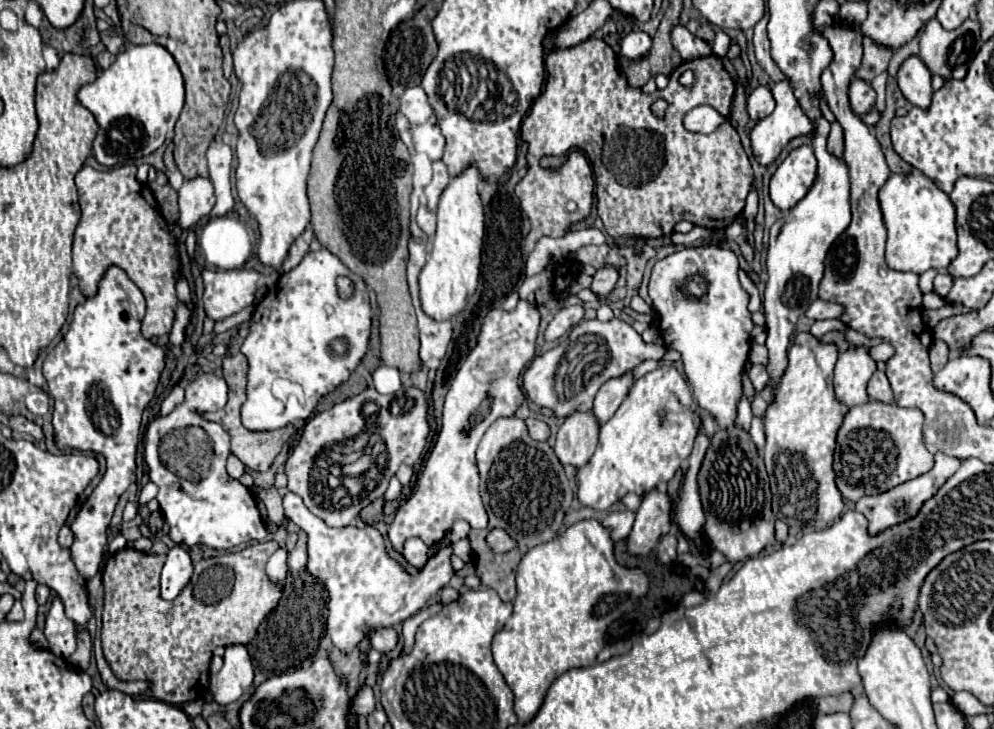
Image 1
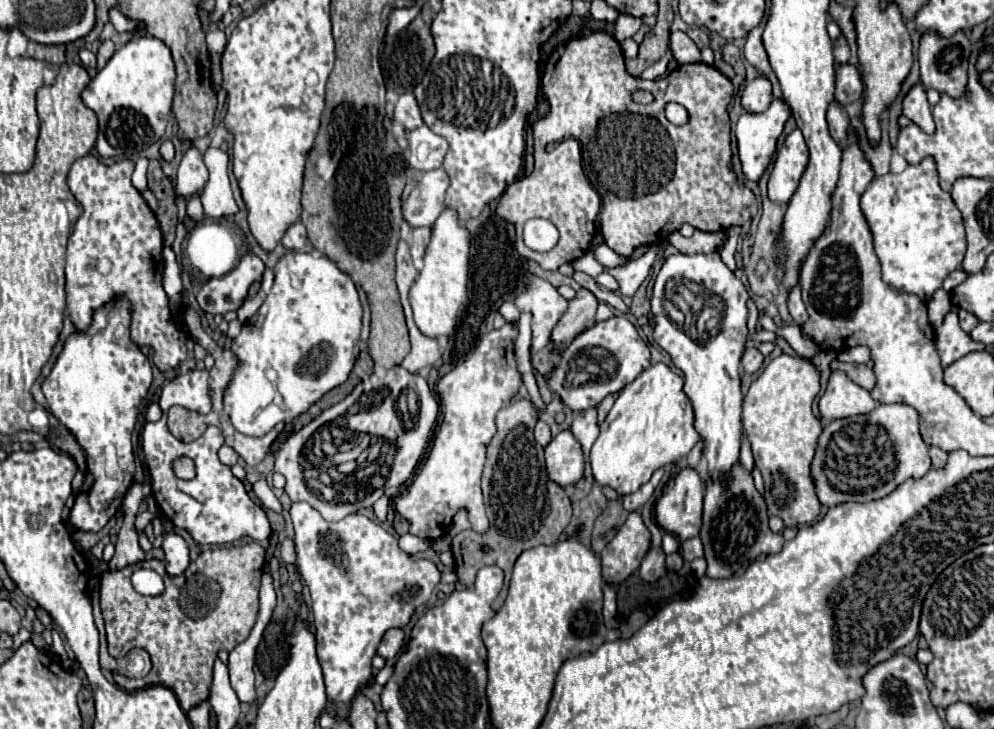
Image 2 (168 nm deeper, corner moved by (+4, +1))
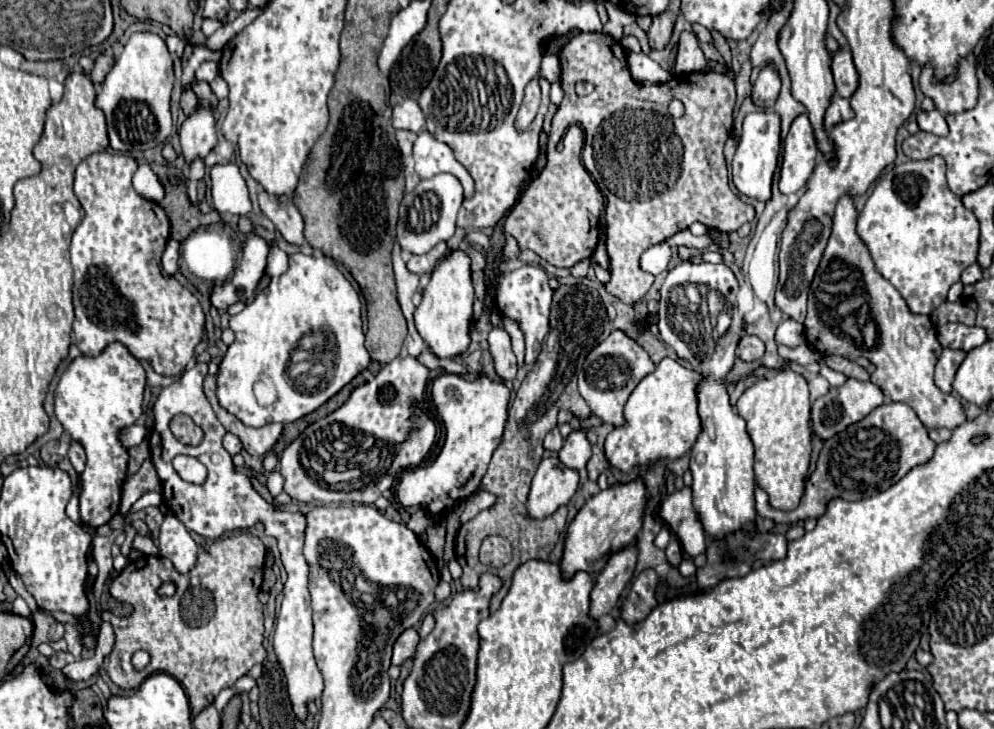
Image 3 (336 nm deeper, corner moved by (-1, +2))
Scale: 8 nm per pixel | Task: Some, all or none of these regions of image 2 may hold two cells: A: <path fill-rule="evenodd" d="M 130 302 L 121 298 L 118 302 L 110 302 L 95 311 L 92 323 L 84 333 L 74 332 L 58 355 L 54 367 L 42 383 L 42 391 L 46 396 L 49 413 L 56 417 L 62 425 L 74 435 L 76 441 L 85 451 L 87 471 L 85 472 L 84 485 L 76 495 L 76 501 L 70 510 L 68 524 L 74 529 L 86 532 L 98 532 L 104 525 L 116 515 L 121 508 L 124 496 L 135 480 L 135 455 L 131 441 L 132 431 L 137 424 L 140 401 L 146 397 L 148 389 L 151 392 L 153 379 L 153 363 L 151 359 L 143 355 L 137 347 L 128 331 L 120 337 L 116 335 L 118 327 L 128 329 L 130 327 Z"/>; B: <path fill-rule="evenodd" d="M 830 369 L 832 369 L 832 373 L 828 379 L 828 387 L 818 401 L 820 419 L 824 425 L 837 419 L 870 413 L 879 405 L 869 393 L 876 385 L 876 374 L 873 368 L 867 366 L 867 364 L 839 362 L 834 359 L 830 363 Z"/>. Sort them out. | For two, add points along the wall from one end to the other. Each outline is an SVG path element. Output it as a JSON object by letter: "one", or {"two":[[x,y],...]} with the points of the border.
{"A":"one","B":{"two":[[831,371],[838,369],[845,372],[868,392]]}}

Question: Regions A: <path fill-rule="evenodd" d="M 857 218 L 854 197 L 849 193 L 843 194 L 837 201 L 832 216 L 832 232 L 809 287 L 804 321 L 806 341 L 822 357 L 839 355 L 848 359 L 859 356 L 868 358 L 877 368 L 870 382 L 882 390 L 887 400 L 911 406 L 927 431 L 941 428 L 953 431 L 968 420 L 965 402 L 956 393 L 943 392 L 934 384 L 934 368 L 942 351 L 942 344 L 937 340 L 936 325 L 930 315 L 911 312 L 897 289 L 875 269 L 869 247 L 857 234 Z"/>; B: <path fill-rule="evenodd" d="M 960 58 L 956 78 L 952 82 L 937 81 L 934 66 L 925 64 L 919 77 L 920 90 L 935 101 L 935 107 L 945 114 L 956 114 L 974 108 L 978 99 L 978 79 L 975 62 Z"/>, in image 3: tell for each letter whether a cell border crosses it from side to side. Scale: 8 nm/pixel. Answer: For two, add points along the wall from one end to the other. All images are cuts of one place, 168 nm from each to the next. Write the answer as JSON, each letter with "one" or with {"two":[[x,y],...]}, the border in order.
{"A":"one","B":"one"}

